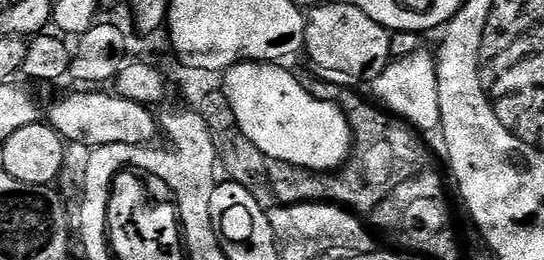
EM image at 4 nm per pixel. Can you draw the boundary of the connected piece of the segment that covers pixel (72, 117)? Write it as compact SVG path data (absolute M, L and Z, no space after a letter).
M84 90L88 92L72 92L69 96L64 96L52 109L47 109L46 120L52 125L52 129L63 136L65 141L76 144L85 144L85 149L101 148L102 146L110 146L111 144L142 144L145 146L151 145L152 140L158 136L158 120L154 115L153 109L147 104L139 104L133 100L127 100L115 94L102 92L104 90Z

